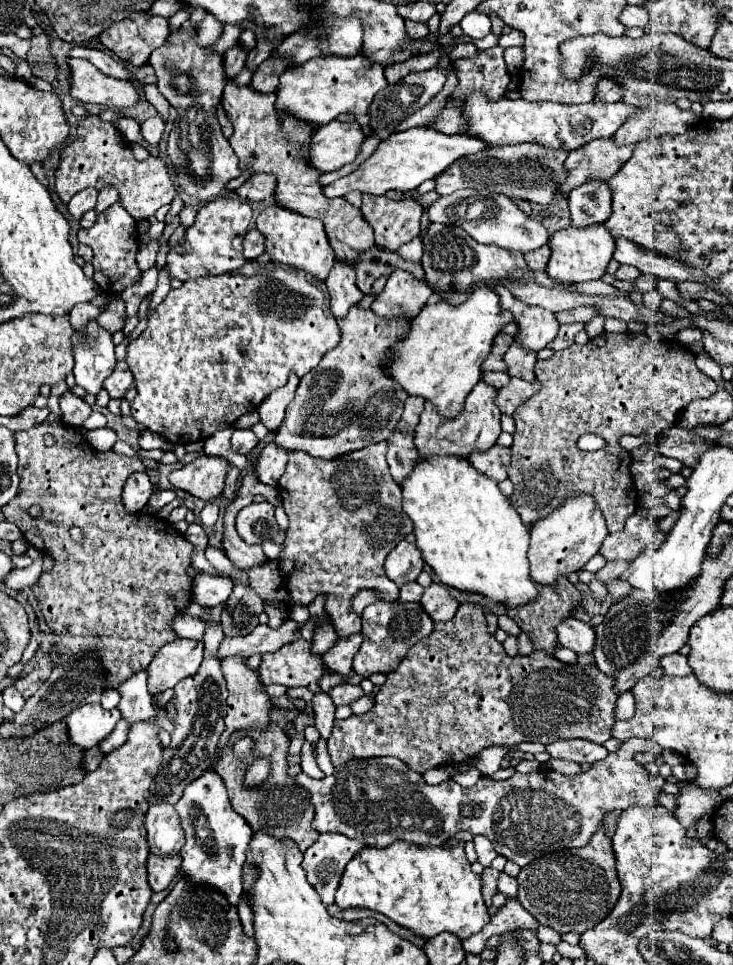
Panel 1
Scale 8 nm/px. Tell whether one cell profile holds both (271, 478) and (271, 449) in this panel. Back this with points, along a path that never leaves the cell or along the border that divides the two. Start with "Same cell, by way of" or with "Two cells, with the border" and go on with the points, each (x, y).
Same cell, by way of (264, 465)

